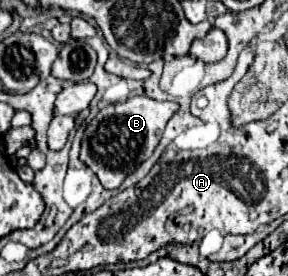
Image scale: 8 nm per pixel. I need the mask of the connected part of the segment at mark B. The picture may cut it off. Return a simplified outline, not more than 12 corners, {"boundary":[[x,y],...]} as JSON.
{"boundary":[[176,102],[102,108],[80,160],[106,190],[152,156]]}

